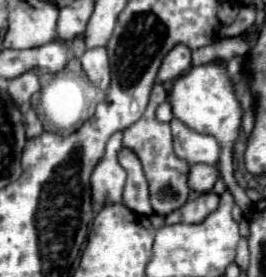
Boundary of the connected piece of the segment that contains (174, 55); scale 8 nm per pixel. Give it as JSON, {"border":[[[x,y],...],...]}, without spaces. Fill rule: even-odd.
{"border":[[[176,45],[162,61],[158,71],[158,83],[170,83],[190,69],[190,49],[186,45]]]}

